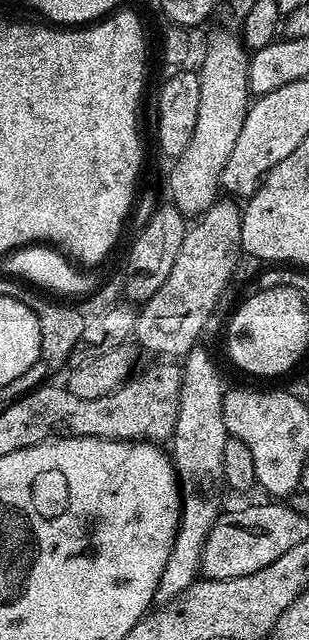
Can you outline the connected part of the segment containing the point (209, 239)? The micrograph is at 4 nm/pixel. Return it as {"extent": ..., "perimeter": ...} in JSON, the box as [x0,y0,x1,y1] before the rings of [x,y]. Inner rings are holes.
{"extent":[133,198,243,358],"perimeter":[[[220,198],[210,204],[206,212],[188,227],[184,241],[181,243],[181,250],[174,259],[173,270],[170,271],[169,278],[165,279],[161,288],[152,297],[142,301],[138,309],[133,336],[136,341],[139,339],[141,347],[156,352],[159,355],[156,357],[159,358],[182,358],[200,343],[205,330],[205,322],[209,321],[209,316],[217,306],[222,292],[232,283],[234,267],[237,266],[241,253],[242,221],[243,213],[240,205],[234,199]]]}

